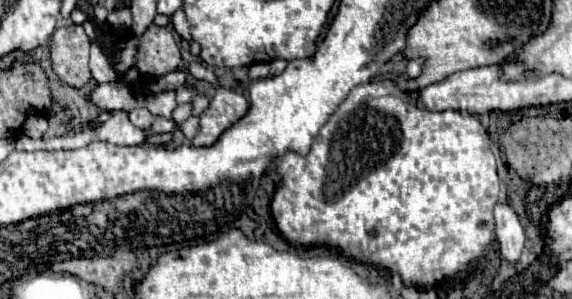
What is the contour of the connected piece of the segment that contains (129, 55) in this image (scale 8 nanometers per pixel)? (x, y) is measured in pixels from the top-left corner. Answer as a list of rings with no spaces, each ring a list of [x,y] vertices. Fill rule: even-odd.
[[[151,25],[143,33],[143,37],[131,35],[127,41],[119,43],[113,65],[117,71],[125,71],[135,65],[147,77],[161,77],[171,71],[183,69],[183,59],[171,31]]]

